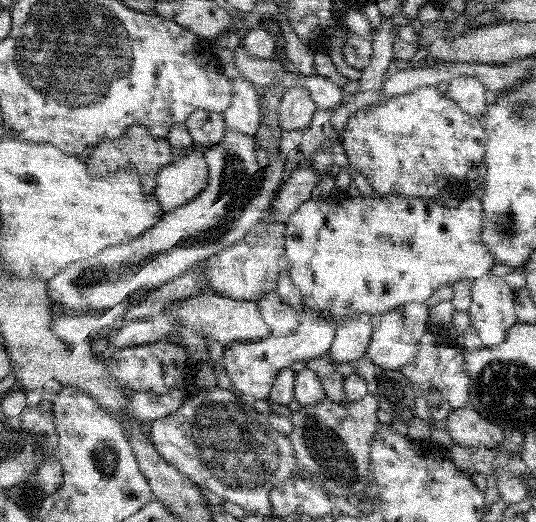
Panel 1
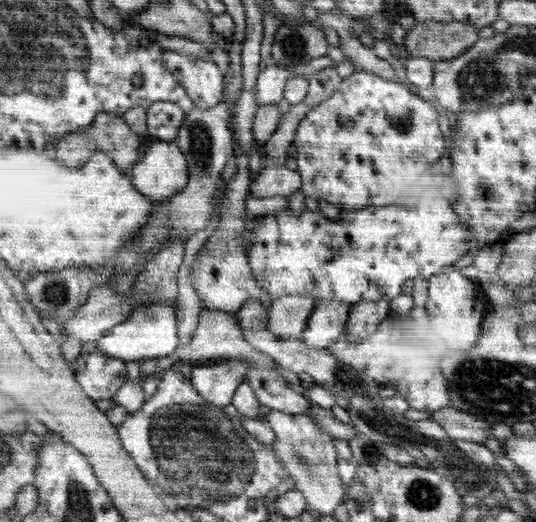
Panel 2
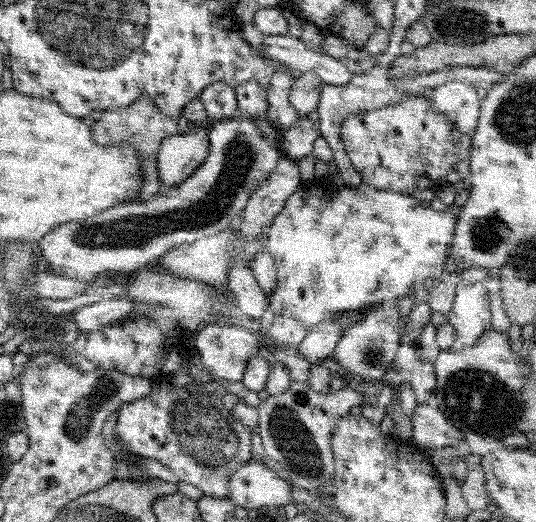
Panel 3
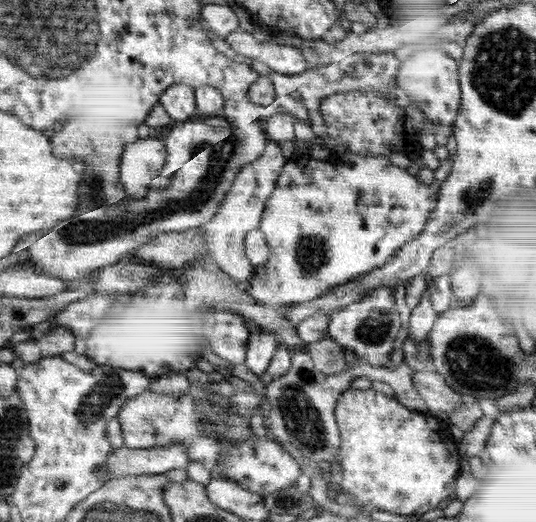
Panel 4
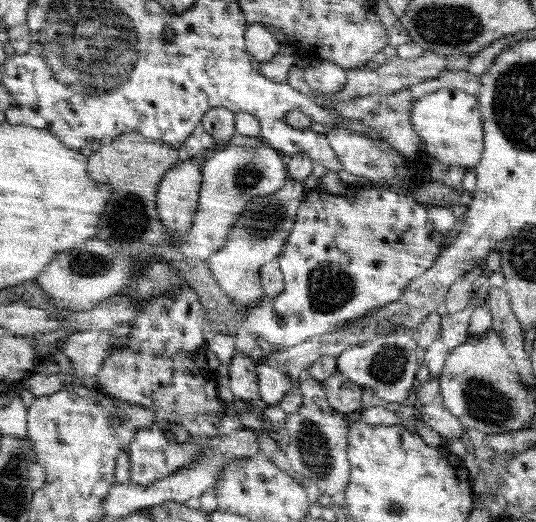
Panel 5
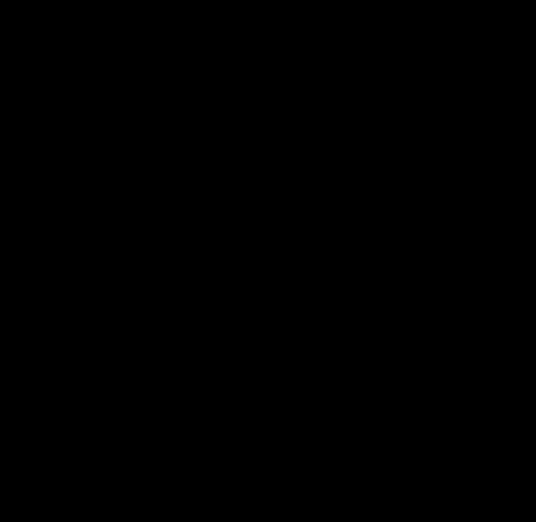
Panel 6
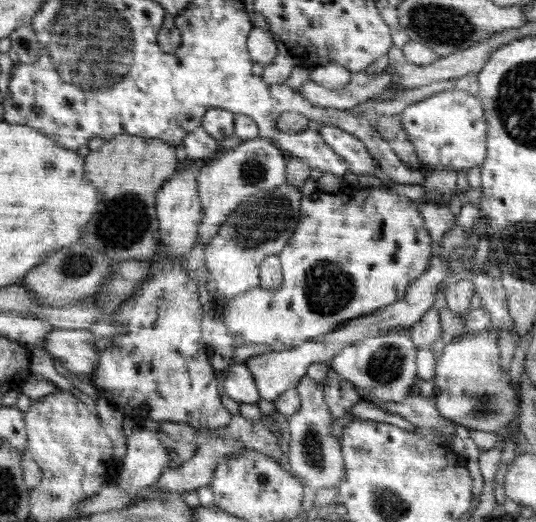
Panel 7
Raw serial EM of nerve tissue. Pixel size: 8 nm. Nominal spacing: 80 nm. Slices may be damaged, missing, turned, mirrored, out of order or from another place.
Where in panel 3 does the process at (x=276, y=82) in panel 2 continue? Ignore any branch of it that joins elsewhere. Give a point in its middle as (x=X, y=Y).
(x=307, y=90)

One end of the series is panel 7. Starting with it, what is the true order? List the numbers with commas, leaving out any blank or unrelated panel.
7, 5, 4, 3, 1, 2

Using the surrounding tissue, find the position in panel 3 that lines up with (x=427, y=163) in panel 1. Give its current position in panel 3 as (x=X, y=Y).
(x=417, y=164)

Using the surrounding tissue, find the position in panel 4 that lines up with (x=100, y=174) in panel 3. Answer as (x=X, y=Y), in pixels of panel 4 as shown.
(x=65, y=184)

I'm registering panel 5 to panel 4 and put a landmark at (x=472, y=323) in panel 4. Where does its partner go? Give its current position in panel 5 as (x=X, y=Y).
(x=488, y=360)

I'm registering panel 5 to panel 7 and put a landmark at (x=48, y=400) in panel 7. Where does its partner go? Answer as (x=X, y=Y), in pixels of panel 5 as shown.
(x=48, y=400)

